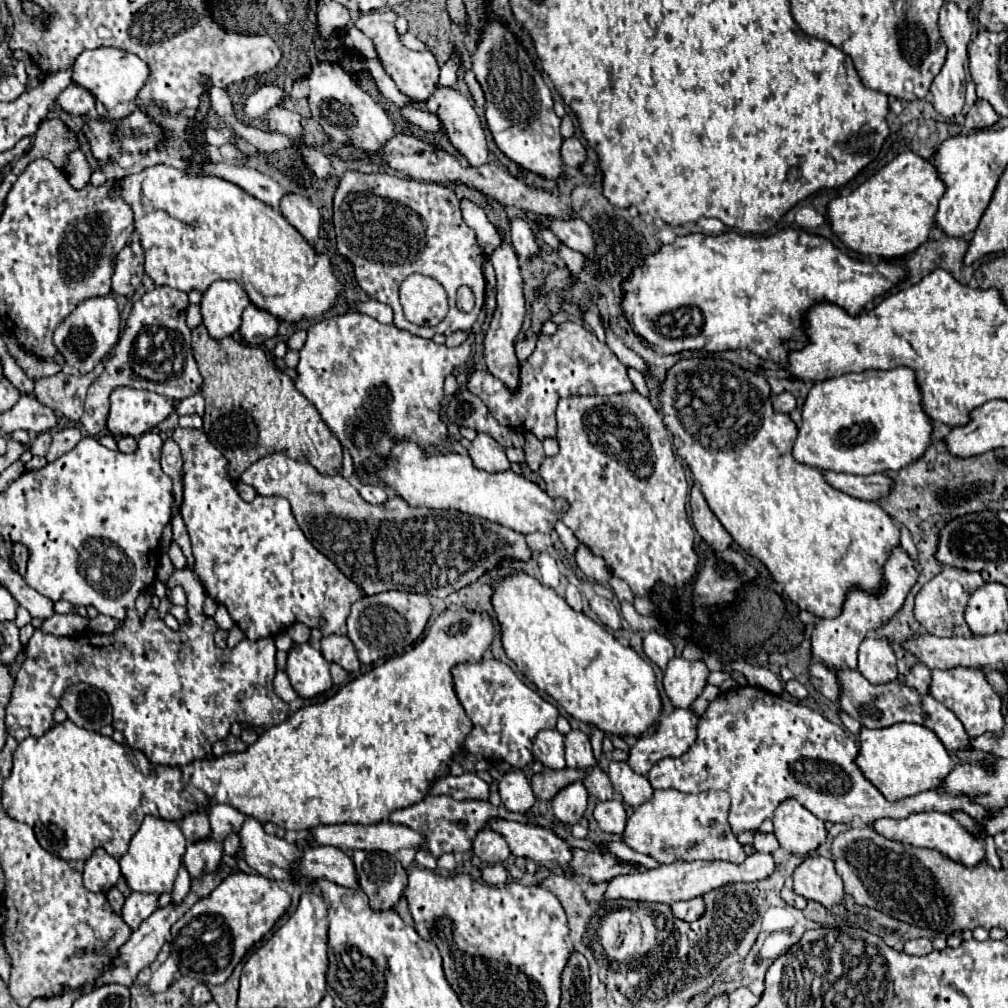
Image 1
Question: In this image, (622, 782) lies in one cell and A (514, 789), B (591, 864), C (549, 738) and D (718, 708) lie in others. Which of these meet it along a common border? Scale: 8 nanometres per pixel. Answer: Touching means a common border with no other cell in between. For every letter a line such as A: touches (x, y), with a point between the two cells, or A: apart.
A: apart
B: apart
C: apart
D: touches (649, 783)

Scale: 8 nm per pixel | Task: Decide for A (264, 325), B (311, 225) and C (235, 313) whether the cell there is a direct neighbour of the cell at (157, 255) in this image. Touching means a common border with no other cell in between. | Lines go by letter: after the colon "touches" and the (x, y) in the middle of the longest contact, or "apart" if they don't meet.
A: touches (266, 310)
B: touches (295, 228)
C: touches (231, 280)

